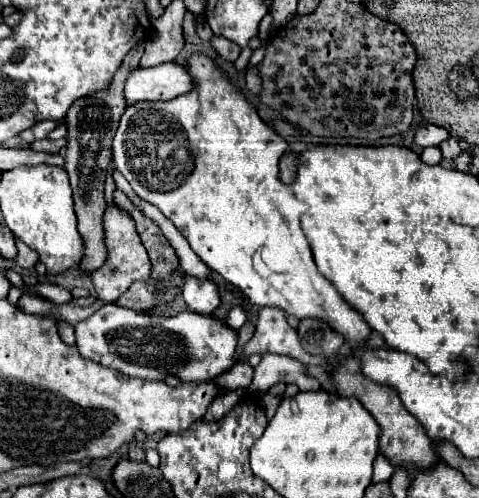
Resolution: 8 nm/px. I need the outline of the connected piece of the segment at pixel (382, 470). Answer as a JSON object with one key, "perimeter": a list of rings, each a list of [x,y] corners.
{"perimeter":[[[379,454],[375,458],[375,470],[373,470],[373,482],[387,482],[391,478],[391,472],[393,472],[393,466],[389,464],[389,460]]]}

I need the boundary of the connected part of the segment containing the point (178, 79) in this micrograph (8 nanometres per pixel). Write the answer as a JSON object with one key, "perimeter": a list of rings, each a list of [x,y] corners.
{"perimeter":[[[167,62],[153,68],[135,68],[125,82],[127,104],[167,102],[195,90],[195,78],[187,68]]]}

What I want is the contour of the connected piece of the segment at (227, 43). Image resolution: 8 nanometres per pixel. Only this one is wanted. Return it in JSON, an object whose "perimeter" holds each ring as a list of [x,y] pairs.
{"perimeter":[[[215,36],[213,40],[211,40],[211,46],[217,50],[217,54],[223,58],[223,60],[227,60],[227,62],[235,62],[237,58],[239,58],[239,52],[241,52],[241,48],[235,44],[235,42],[231,42],[231,40],[225,40],[225,38],[221,38],[221,36]]]}

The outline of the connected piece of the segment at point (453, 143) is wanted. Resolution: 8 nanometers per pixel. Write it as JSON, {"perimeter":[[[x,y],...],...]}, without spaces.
{"perimeter":[[[449,136],[449,140],[443,140],[443,144],[439,144],[439,148],[441,148],[441,152],[443,152],[443,160],[445,160],[447,164],[449,164],[455,156],[461,154],[459,142],[457,142],[457,138],[453,138],[453,136]]]}

